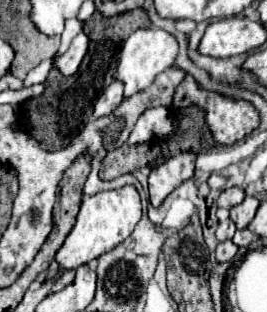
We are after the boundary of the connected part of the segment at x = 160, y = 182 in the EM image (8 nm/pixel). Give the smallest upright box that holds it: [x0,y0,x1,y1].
[149,152,197,206]

